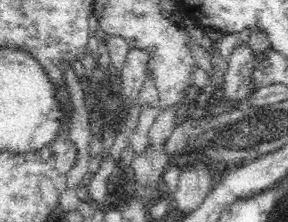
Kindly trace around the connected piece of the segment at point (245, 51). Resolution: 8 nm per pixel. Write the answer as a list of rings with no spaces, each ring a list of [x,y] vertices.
[[[242,42],[242,45],[232,51],[227,72],[220,85],[224,90],[224,99],[231,101],[233,105],[236,105],[236,101],[240,103],[238,99],[248,99],[254,94],[256,86],[251,79],[253,65],[254,56],[249,42]]]

